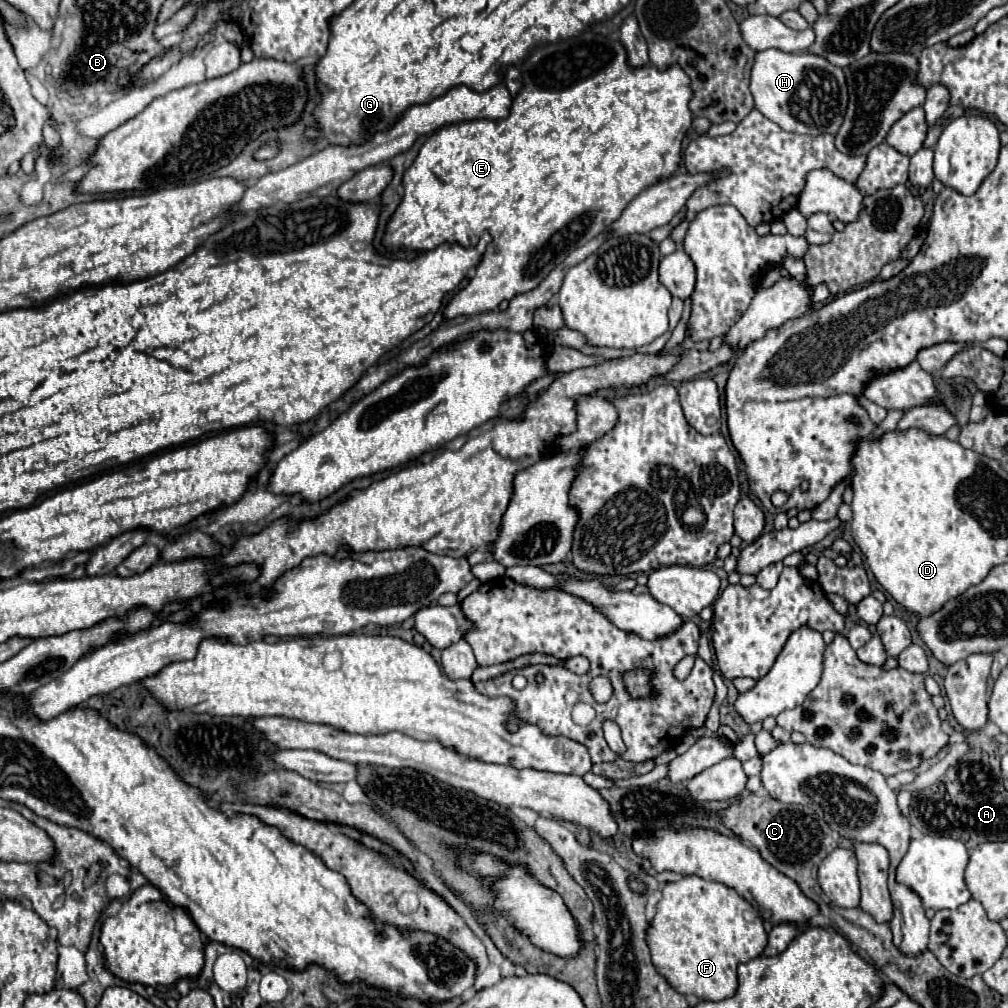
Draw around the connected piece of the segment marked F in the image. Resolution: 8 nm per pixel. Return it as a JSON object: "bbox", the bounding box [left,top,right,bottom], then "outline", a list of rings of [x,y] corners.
{"bbox":[649,875,767,1001],"outline":[[[685,875],[681,881],[675,881],[675,883],[667,883],[663,887],[663,899],[659,901],[657,905],[657,913],[655,913],[655,919],[649,927],[649,949],[653,953],[653,965],[657,965],[657,969],[661,969],[661,973],[665,973],[665,979],[673,985],[673,989],[677,989],[679,993],[687,995],[687,993],[695,993],[701,1001],[723,1001],[723,999],[729,999],[737,993],[737,965],[739,963],[745,963],[745,961],[751,961],[755,957],[759,957],[767,947],[767,933],[765,933],[765,927],[763,927],[763,919],[759,915],[759,911],[747,903],[743,897],[739,897],[731,887],[723,885],[723,883],[717,883],[717,881],[703,881],[699,875]]]}

